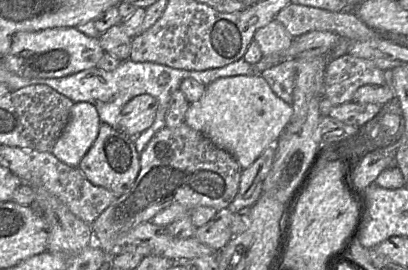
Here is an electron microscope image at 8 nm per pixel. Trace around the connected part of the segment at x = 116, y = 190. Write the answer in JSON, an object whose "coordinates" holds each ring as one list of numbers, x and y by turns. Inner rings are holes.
{"coordinates":[[101,122,98,136,80,161,78,169,91,184,102,187,119,197,132,186,137,178,140,170,139,159,140,154,136,151,132,138]]}

